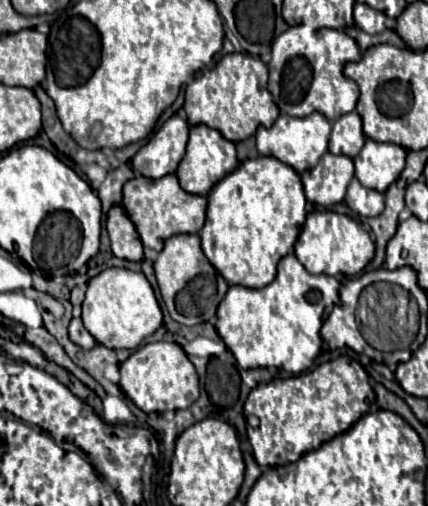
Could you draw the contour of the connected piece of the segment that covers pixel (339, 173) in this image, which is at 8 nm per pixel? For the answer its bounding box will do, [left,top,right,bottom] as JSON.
[300,152,354,206]

